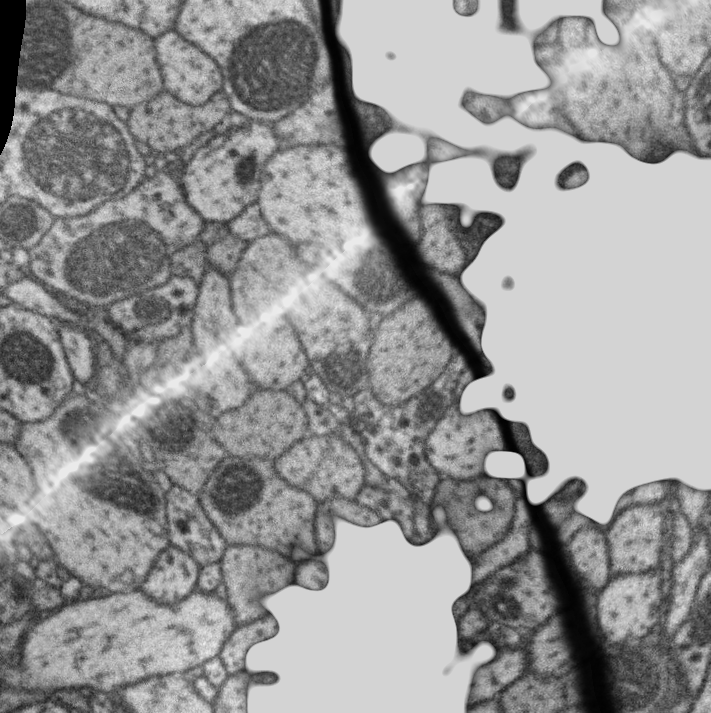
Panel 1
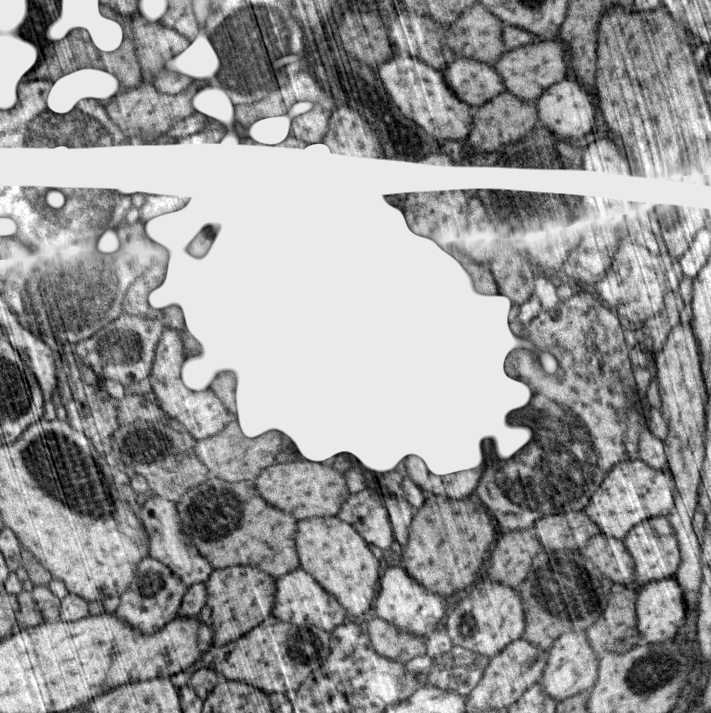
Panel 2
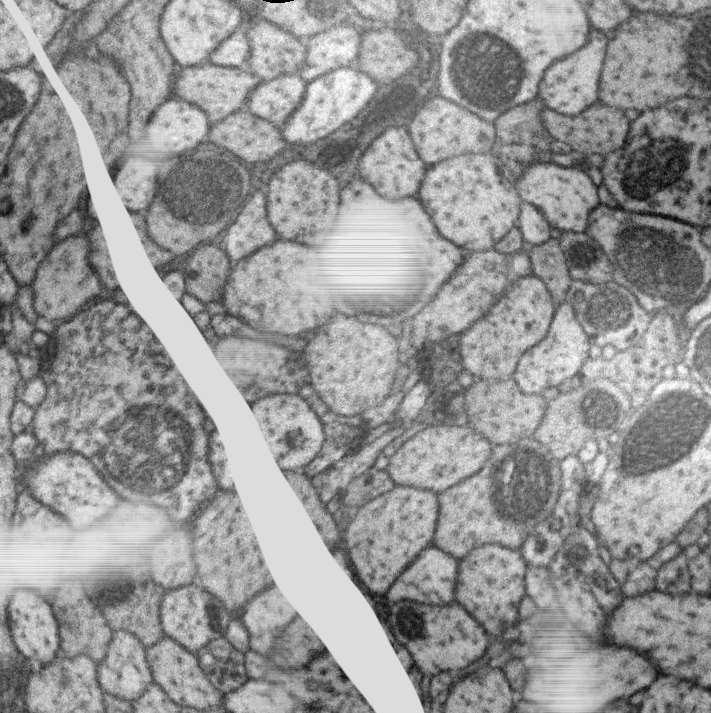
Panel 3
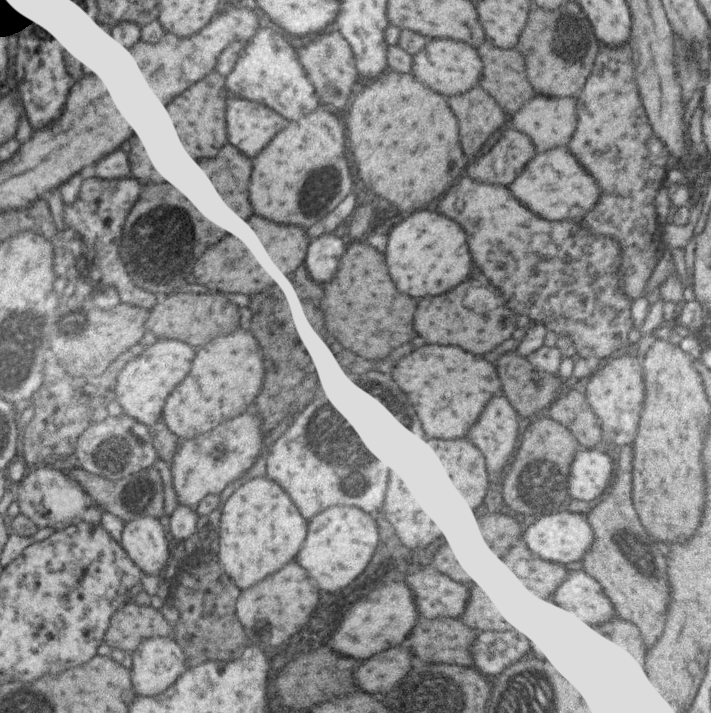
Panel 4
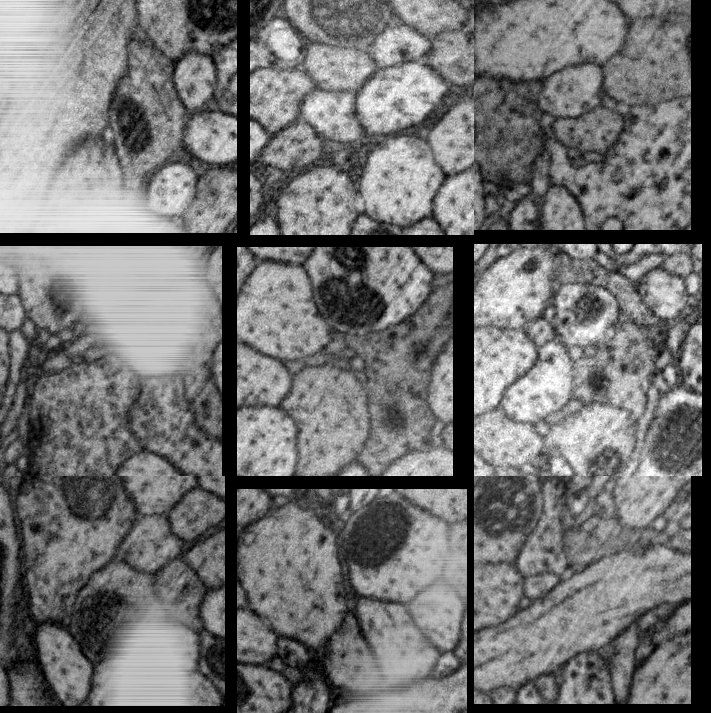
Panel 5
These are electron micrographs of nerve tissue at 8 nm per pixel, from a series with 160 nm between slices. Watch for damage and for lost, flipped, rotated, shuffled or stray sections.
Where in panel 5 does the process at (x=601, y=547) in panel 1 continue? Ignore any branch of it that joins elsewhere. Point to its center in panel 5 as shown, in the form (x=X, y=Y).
(x=149, y=545)

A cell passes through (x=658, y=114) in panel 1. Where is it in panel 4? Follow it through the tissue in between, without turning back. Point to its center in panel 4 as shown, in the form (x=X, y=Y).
(x=669, y=490)

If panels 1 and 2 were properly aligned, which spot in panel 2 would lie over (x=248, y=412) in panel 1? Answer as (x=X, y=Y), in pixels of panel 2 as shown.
(x=237, y=436)

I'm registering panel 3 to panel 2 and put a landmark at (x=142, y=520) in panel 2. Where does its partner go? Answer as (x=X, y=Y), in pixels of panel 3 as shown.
(x=581, y=486)

